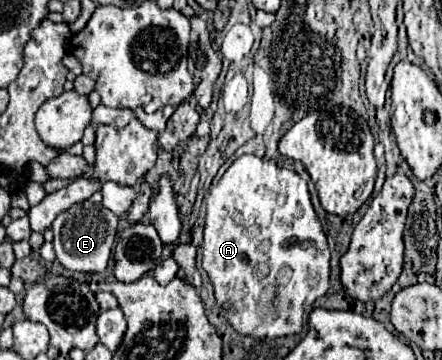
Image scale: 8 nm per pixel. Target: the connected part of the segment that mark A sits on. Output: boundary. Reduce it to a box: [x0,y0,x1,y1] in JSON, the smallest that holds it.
[203,156,329,338]

